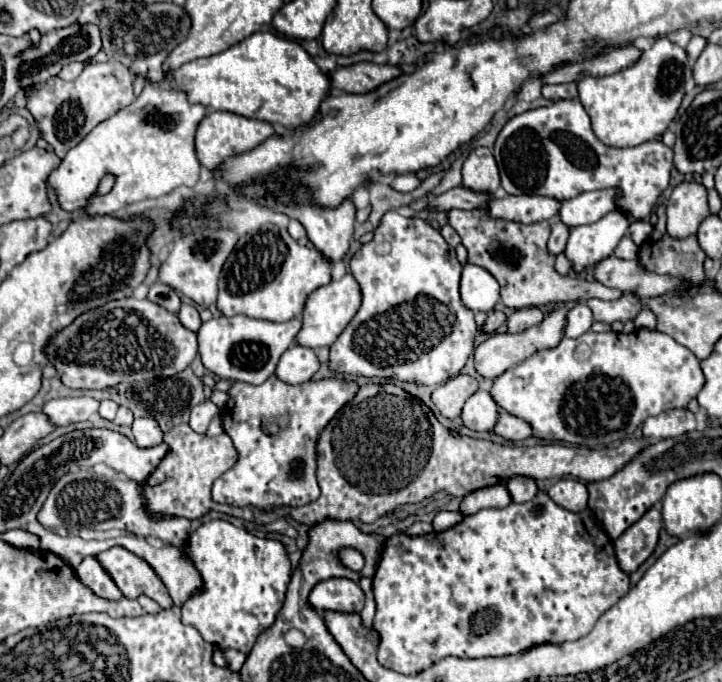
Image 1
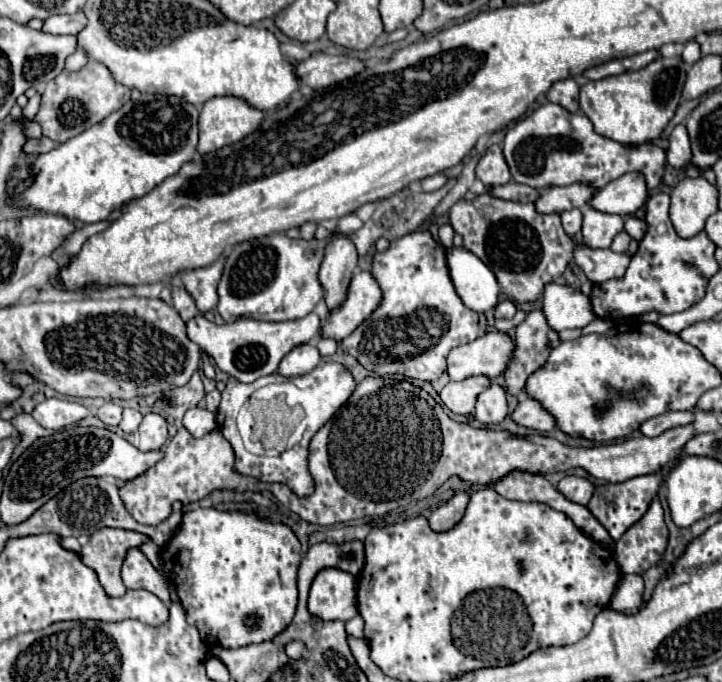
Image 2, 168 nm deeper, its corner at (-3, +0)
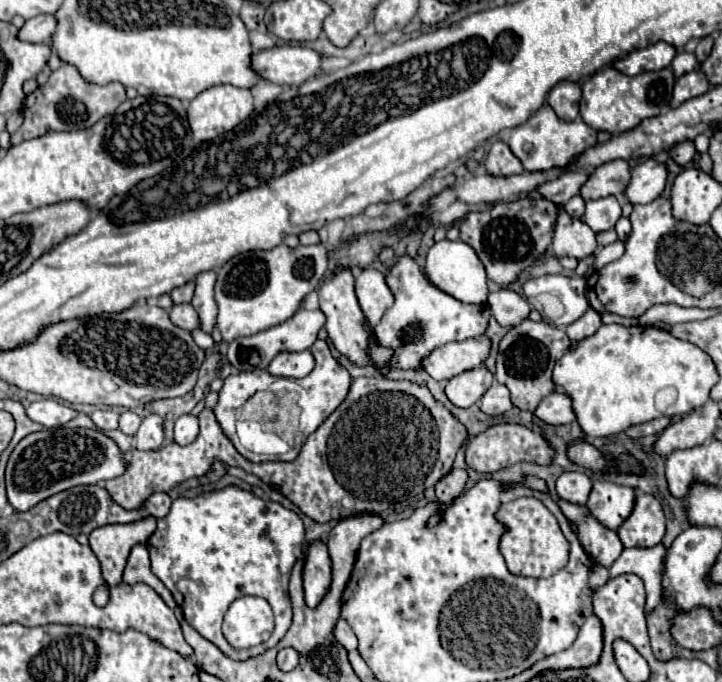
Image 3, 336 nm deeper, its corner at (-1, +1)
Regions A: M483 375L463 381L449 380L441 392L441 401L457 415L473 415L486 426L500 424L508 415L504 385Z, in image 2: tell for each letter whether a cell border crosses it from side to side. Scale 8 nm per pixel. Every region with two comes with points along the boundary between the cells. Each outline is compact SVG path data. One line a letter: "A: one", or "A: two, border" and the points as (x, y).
A: two, border (493, 381), (476, 398), (473, 414)

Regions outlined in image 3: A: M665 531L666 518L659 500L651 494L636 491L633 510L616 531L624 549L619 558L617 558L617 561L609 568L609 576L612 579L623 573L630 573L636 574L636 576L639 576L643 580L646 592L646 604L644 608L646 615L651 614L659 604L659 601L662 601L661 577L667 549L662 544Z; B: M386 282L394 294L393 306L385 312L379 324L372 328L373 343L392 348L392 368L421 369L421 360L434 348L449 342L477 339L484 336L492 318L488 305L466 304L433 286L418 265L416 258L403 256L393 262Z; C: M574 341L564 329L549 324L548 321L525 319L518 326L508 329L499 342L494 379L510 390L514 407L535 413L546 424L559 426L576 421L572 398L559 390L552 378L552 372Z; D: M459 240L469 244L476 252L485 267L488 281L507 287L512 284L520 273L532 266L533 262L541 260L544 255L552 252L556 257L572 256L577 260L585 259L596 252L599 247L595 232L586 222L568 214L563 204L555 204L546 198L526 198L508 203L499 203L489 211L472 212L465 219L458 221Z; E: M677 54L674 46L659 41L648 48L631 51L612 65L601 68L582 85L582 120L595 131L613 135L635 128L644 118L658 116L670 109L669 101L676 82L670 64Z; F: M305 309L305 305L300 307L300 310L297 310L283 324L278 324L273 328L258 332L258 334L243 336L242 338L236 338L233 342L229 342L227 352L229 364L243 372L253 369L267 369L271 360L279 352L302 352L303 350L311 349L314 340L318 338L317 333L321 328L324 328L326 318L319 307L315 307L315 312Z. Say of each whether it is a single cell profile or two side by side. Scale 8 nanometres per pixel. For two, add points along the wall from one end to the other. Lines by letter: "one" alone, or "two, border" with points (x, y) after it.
A: two, border (661, 543), (639, 549), (635, 547), (624, 548)
B: one
C: two, border (558, 390), (549, 393), (536, 406), (534, 411)
D: two, border (556, 205), (556, 219), (552, 225), (550, 250)
E: two, border (612, 65), (626, 75), (635, 75), (641, 71), (655, 71), (663, 67), (669, 67)
F: one

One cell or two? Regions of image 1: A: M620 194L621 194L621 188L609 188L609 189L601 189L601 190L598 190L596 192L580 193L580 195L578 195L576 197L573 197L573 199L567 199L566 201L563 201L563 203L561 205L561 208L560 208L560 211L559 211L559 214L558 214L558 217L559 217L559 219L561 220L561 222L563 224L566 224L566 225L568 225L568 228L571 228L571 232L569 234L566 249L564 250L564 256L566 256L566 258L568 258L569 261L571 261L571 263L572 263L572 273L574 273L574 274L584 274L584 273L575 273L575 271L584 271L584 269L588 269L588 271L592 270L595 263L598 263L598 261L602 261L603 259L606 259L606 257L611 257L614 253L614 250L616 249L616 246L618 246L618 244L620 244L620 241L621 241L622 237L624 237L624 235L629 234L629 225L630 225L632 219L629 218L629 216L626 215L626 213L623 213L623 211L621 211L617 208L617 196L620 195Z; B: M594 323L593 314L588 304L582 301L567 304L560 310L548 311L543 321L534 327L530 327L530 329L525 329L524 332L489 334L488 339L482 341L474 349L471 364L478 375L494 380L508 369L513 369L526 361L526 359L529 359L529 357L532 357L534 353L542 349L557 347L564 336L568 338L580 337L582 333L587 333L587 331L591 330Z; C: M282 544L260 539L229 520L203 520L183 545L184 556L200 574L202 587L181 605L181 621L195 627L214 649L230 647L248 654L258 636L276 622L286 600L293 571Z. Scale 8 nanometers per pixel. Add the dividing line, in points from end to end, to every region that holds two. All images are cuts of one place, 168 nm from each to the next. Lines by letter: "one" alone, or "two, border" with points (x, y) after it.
A: two, border (618, 209), (604, 214), (594, 222), (578, 224), (571, 228)
B: two, border (570, 304), (565, 313), (565, 324), (563, 327), (565, 335)
C: one

